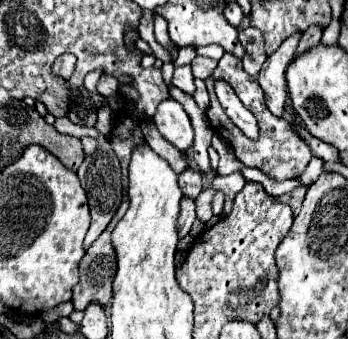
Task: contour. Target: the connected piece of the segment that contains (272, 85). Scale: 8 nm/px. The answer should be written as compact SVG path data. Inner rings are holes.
M294 33L290 35L262 65L260 73L258 73L258 81L260 87L266 95L266 105L270 109L272 115L282 117L284 115L284 103L288 99L288 89L286 89L286 67L292 61L298 41L300 41L302 33Z

